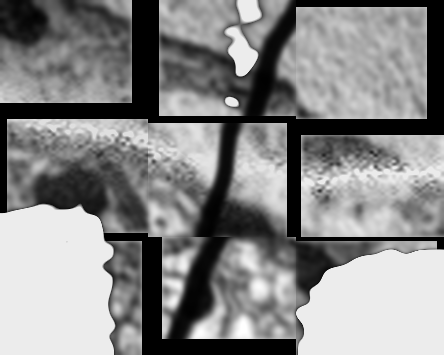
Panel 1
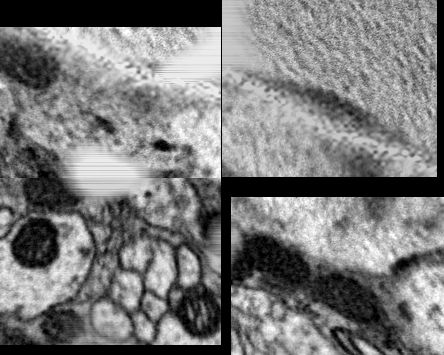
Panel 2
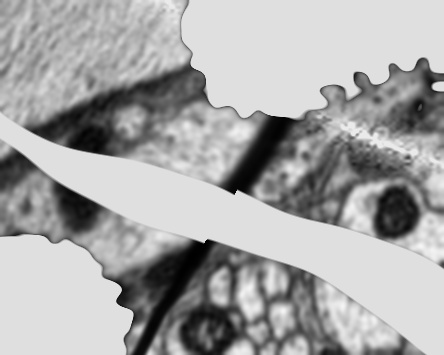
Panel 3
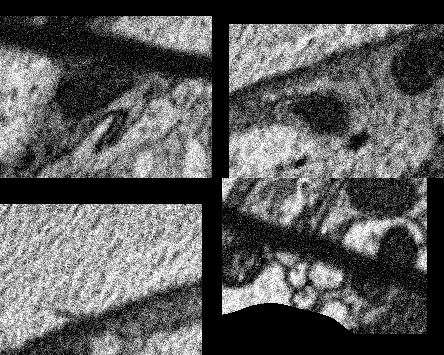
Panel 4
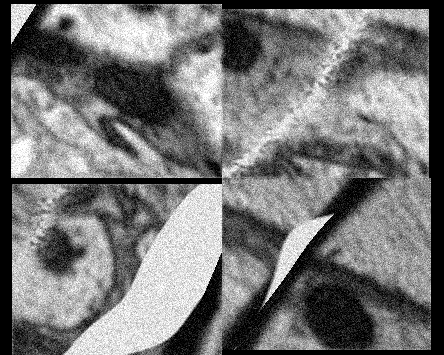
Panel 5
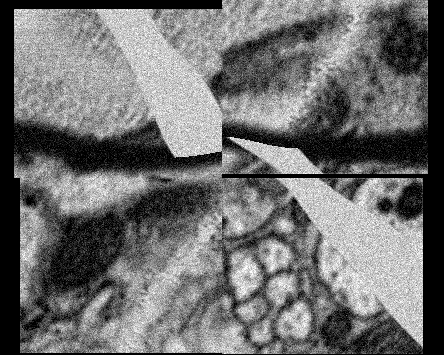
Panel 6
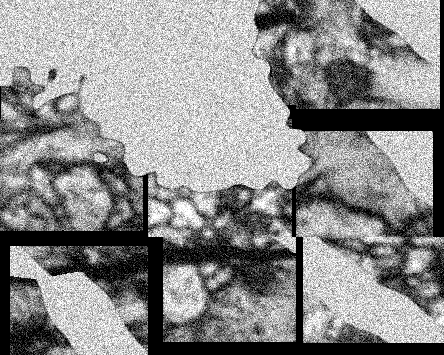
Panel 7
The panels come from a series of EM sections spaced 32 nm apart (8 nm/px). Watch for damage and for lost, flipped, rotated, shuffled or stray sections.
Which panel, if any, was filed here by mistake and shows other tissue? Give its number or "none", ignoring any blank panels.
7

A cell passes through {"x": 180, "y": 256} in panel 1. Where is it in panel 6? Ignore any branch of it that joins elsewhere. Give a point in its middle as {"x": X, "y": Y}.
{"x": 277, "y": 257}

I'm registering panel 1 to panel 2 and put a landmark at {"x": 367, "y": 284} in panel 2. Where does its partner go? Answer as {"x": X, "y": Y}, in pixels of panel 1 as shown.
{"x": 337, "y": 255}

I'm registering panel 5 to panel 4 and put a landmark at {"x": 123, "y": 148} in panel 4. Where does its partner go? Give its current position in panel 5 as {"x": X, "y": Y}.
{"x": 102, "y": 151}

